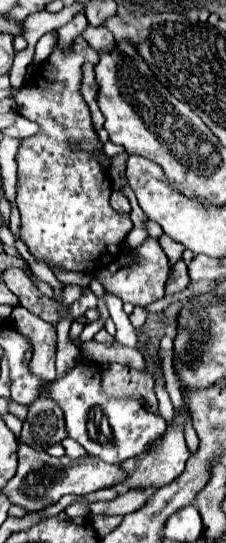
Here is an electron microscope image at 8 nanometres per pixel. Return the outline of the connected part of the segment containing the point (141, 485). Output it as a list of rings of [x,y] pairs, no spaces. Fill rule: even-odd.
[[[177,416],[177,428],[167,428],[165,440],[161,440],[161,444],[149,456],[139,456],[139,458],[133,458],[133,460],[125,460],[125,464],[121,464],[121,470],[127,474],[127,478],[117,482],[113,488],[119,490],[119,492],[121,492],[121,488],[123,490],[163,488],[163,486],[171,484],[177,476],[181,476],[189,456],[191,456],[191,452],[185,444],[185,436],[183,436],[183,418]]]

